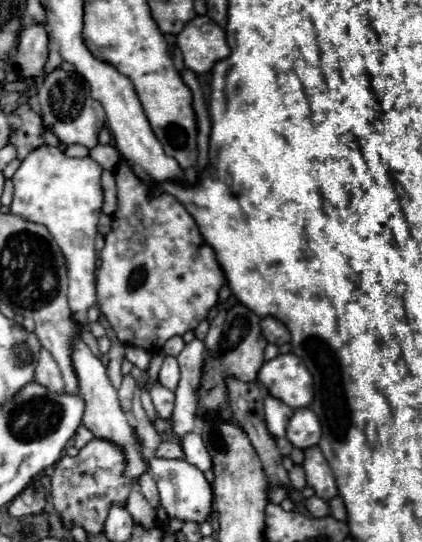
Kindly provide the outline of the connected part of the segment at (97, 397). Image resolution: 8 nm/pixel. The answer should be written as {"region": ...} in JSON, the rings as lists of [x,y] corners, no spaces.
{"region":[[[77,340],[73,346],[73,368],[75,368],[77,378],[79,378],[79,394],[83,396],[85,404],[87,404],[85,416],[83,416],[83,426],[87,426],[95,438],[111,440],[113,444],[119,444],[123,448],[123,454],[125,454],[123,476],[127,476],[131,482],[135,482],[143,472],[147,472],[147,460],[141,452],[139,440],[133,436],[133,428],[127,424],[125,412],[119,406],[117,390],[111,386],[111,382],[105,374],[105,364],[97,356],[93,356],[93,352],[87,348],[87,344]]]}

